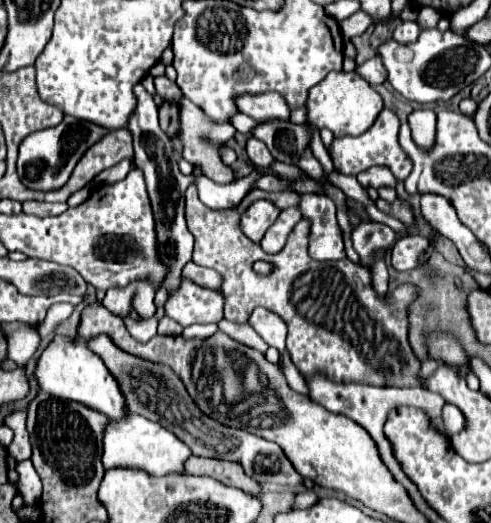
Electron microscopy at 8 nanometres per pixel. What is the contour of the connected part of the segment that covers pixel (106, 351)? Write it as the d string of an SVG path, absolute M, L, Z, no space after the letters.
M99 334L87 340L87 348L93 350L105 362L107 370L117 380L129 410L141 416L147 416L149 420L155 420L163 428L171 430L181 442L185 442L191 448L195 456L239 462L245 474L251 478L257 478L259 482L275 482L275 484L289 484L289 486L301 484L303 478L297 474L293 464L287 460L287 456L275 442L267 442L245 430L237 430L237 428L227 430L227 426L203 414L193 402L193 398L187 394L181 378L169 366L139 360L137 356L123 352L121 348L113 344L113 340L107 334Z

